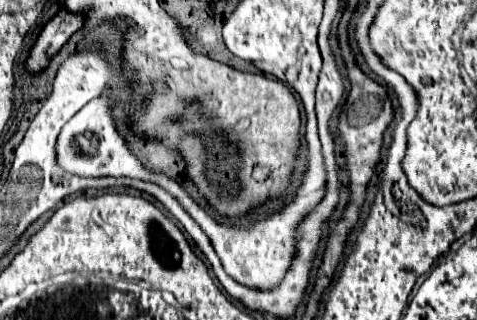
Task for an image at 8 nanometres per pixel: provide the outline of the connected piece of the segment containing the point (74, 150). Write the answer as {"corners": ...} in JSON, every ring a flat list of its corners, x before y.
{"corners":[[97,97,75,113,55,143,57,165,67,173,79,177,133,177,139,179,139,165,133,151,125,145,125,139,117,133,113,121,113,107,107,97]]}

